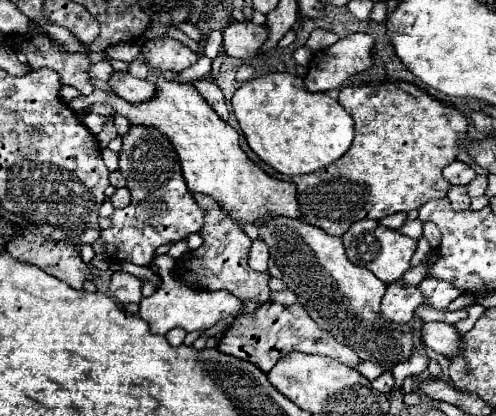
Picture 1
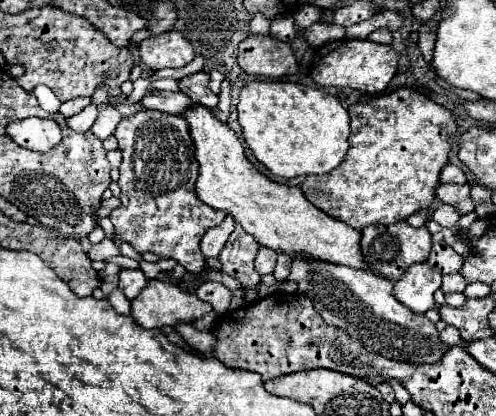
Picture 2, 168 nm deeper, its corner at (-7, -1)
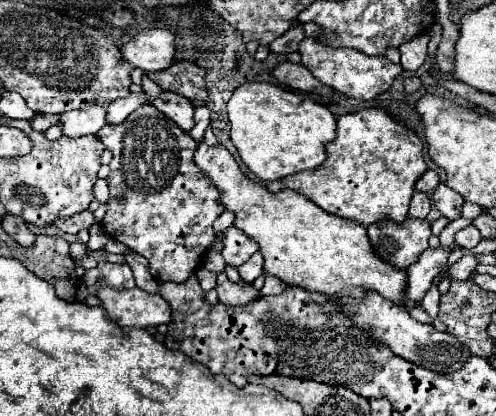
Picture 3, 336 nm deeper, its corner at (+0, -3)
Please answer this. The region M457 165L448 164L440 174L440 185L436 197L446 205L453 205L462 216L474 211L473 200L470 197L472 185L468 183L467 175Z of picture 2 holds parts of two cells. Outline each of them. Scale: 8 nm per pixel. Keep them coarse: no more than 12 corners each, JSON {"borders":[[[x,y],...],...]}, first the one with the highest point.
{"borders":[[[448,164],[440,174],[440,184],[468,183],[457,165]],[[440,184],[436,197],[462,216],[474,211],[472,185]]]}

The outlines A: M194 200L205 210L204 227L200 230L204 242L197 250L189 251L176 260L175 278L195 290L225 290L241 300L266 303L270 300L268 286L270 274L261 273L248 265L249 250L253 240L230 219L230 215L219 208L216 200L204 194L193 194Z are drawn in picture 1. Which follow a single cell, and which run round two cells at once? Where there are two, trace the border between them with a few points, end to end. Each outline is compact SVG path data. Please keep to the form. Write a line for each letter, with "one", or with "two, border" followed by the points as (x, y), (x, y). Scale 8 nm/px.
A: one

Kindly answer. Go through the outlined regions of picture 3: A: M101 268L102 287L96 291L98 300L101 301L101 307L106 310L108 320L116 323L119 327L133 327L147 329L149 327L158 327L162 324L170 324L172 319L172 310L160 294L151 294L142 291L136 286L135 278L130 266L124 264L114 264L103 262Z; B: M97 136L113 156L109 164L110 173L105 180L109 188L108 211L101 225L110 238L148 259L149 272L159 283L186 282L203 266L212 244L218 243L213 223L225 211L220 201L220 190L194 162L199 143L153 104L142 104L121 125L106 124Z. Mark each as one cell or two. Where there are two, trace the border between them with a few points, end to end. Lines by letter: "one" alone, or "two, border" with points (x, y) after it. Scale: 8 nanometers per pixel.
A: two, border (103, 285), (118, 290), (136, 287)
B: one

